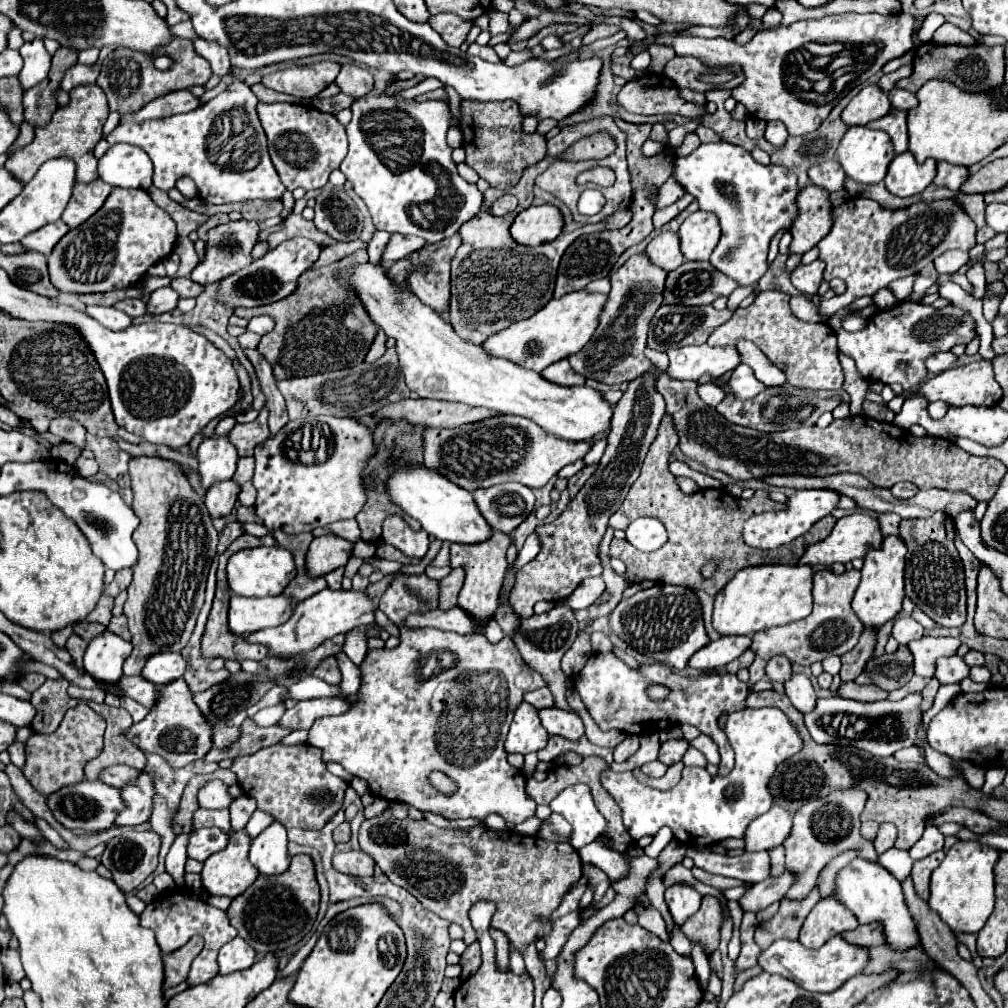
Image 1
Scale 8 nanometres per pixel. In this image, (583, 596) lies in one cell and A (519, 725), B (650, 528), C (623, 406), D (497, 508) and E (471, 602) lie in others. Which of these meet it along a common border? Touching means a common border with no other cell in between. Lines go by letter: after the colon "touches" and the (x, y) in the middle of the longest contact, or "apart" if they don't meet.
A: apart
B: apart
C: touches (577, 587)
D: apart
E: apart

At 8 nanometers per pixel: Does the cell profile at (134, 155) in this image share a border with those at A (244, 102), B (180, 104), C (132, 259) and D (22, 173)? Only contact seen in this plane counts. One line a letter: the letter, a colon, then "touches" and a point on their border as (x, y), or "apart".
A: touches (144, 152)
B: apart
C: touches (130, 188)
D: touches (96, 168)

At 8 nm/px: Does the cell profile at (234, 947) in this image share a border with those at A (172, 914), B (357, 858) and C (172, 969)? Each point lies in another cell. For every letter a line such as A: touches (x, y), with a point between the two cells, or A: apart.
A: touches (218, 953)
B: apart
C: apart

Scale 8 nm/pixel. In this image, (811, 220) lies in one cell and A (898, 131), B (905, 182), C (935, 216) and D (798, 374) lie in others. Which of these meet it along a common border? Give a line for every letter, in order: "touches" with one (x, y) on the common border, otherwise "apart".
A: apart
B: apart
C: touches (830, 229)
D: apart

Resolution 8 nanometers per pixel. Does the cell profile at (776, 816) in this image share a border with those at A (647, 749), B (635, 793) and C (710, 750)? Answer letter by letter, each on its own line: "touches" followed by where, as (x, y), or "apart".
A: apart
B: touches (754, 819)
C: apart

